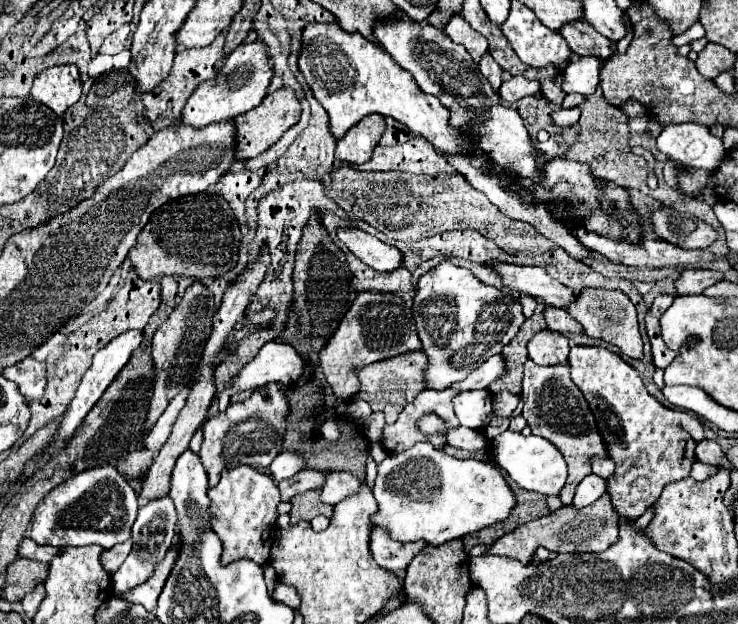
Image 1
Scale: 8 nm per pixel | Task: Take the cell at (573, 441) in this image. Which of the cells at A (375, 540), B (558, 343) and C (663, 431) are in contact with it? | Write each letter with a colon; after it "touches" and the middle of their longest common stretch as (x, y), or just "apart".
A: apart
B: touches (546, 365)
C: touches (590, 409)

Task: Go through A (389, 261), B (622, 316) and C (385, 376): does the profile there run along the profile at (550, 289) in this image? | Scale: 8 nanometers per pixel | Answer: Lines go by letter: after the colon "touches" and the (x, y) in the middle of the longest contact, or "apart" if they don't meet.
A: apart
B: touches (570, 301)
C: apart

